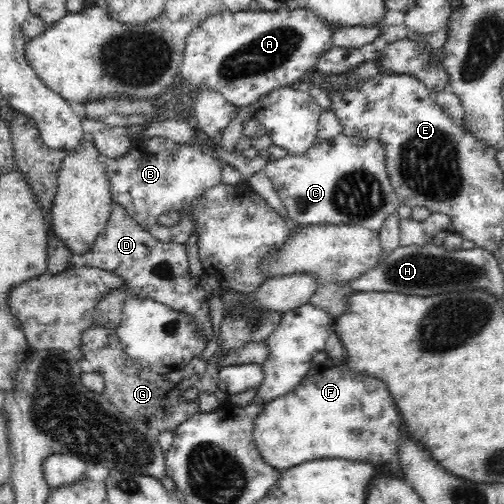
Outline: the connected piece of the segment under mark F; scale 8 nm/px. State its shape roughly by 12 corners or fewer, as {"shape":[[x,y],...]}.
{"shape":[[347,357],[311,367],[255,420],[272,467],[378,465],[402,420]]}

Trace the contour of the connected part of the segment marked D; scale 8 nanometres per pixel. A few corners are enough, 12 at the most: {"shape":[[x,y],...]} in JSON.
{"shape":[[112,202],[86,267],[191,314],[212,336],[209,301],[185,244],[158,241]]}

